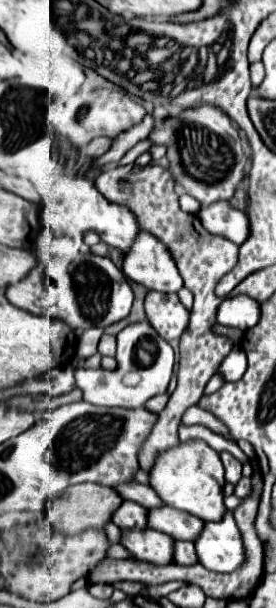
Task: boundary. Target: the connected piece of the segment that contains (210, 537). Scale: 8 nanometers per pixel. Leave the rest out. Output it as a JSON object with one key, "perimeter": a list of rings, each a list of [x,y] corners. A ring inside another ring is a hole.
{"perimeter":[[[231,511],[223,515],[223,521],[205,523],[203,533],[195,541],[195,551],[199,563],[211,571],[231,573],[241,567],[245,561],[245,549]]]}

